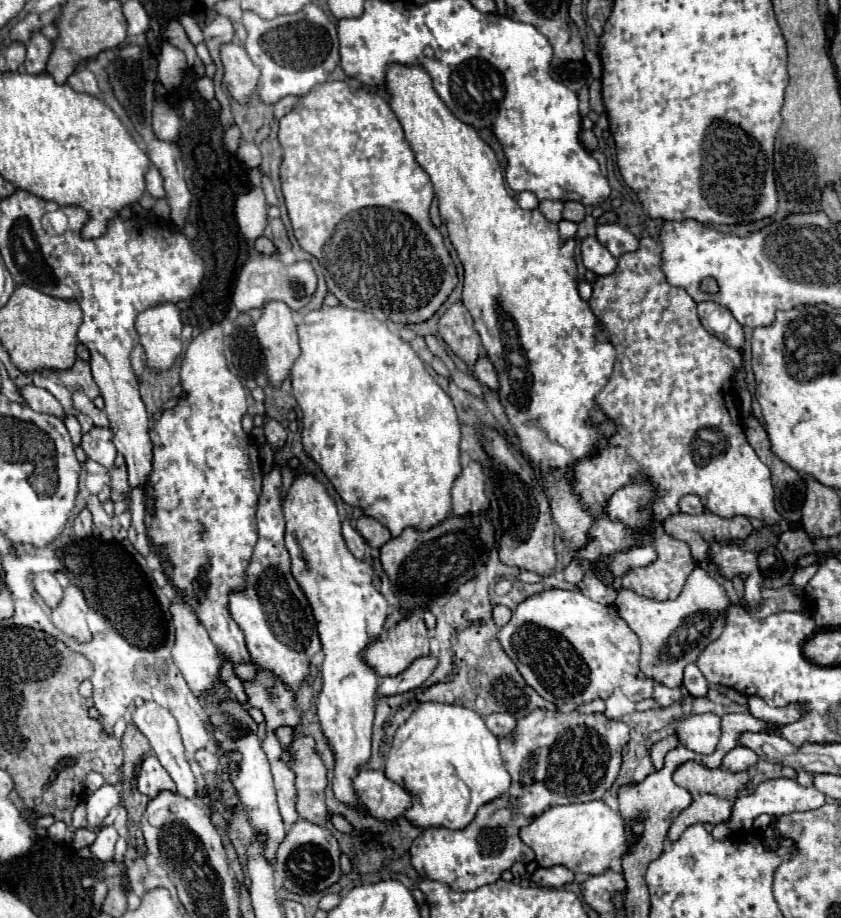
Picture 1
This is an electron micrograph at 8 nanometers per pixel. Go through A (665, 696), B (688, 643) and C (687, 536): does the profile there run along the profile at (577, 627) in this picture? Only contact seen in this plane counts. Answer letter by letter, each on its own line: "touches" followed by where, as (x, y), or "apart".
A: touches (653, 690)
B: touches (639, 643)
C: apart

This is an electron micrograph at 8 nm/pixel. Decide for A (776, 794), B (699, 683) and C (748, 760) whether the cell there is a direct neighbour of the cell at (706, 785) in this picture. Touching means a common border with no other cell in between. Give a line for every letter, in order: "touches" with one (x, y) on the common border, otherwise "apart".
A: touches (733, 807)
B: apart
C: touches (736, 771)

